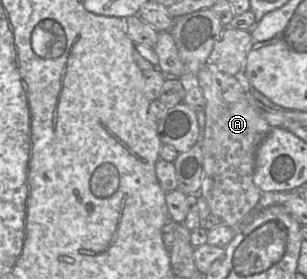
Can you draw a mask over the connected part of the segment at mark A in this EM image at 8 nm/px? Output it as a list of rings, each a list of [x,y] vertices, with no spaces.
[[[209,61],[199,70],[196,84],[206,100],[200,195],[208,203],[211,214],[221,218],[226,226],[237,229],[261,198],[262,192],[254,183],[256,156],[271,126],[247,99],[250,84],[245,72],[232,76]]]

